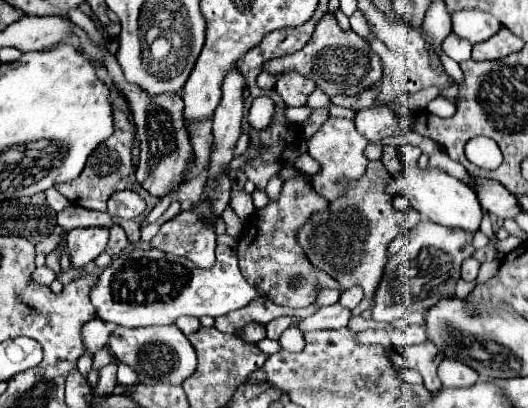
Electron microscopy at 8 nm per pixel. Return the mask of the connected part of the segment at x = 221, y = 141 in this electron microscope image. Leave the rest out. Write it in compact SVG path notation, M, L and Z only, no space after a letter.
M234 70L226 76L222 86L222 100L214 112L214 150L210 154L210 174L208 180L214 180L218 174L226 172L226 164L232 160L232 148L240 138L240 120L244 114L244 98L242 92L246 88L246 80L240 70Z

